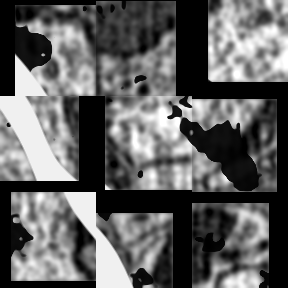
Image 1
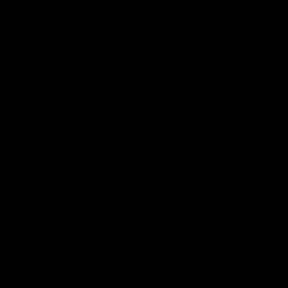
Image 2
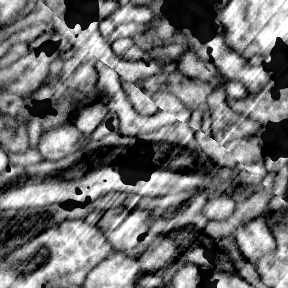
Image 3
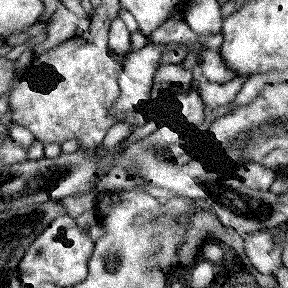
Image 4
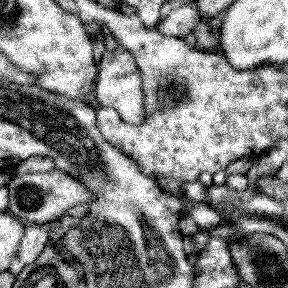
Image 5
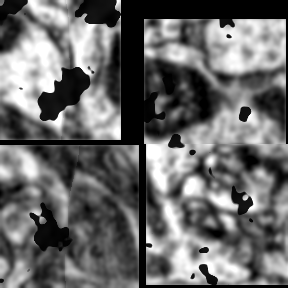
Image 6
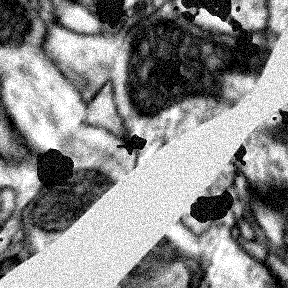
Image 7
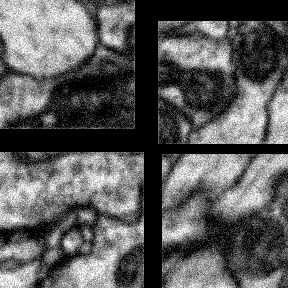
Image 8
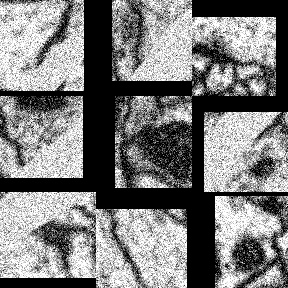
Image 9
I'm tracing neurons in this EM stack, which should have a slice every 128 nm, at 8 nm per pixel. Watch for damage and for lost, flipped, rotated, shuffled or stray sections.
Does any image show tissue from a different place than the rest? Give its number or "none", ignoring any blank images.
1

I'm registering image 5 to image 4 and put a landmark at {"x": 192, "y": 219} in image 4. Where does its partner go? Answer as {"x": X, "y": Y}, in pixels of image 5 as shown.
{"x": 81, "y": 237}

